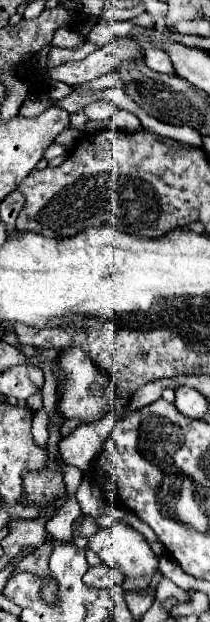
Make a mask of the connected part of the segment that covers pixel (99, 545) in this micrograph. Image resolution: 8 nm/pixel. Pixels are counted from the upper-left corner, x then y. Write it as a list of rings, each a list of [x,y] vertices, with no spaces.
[[[113,522],[107,528],[99,528],[99,532],[89,536],[87,540],[89,540],[89,544],[87,544],[89,550],[93,550],[107,566],[115,564],[125,576],[149,576],[149,578],[153,578],[153,574],[157,572],[159,560],[151,552],[147,540],[125,522]]]

